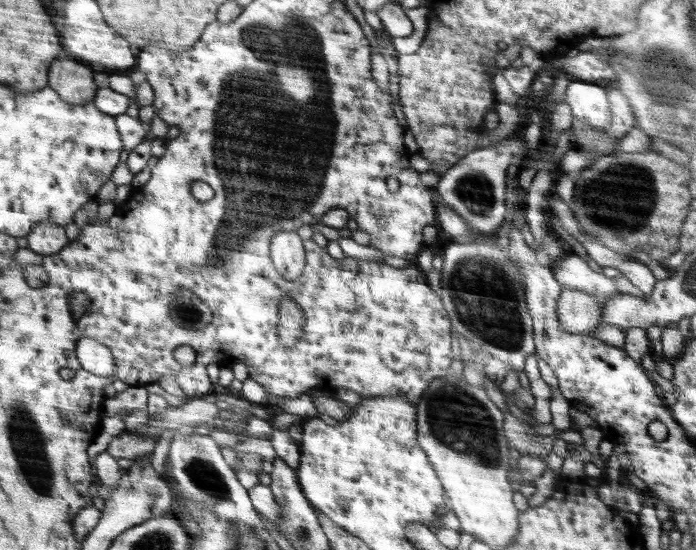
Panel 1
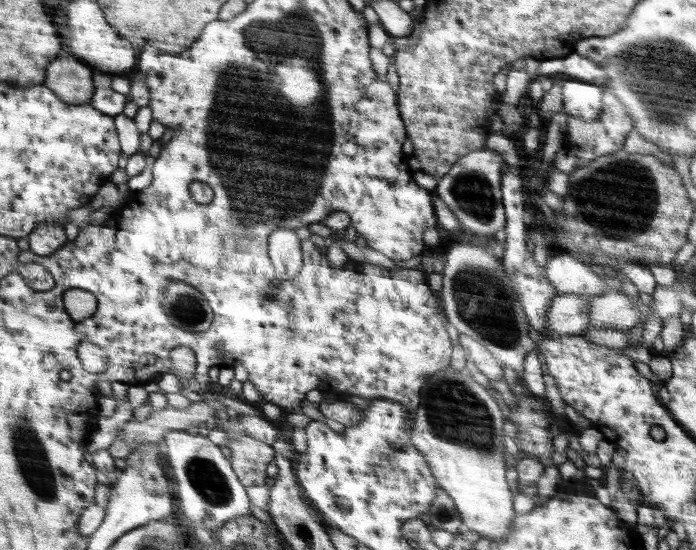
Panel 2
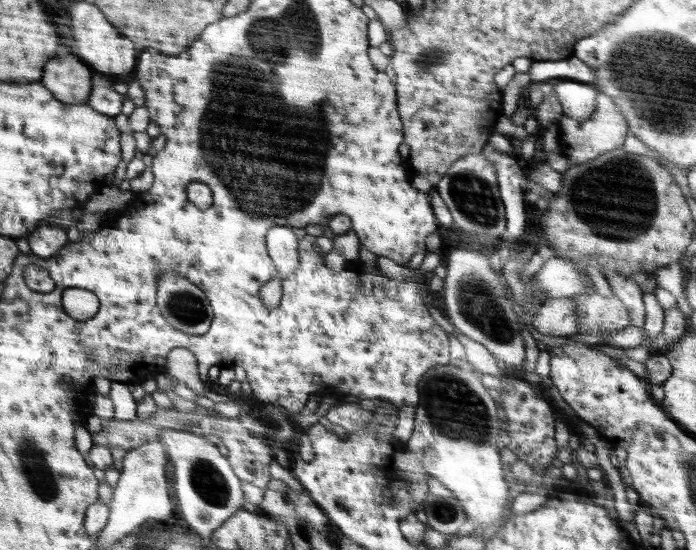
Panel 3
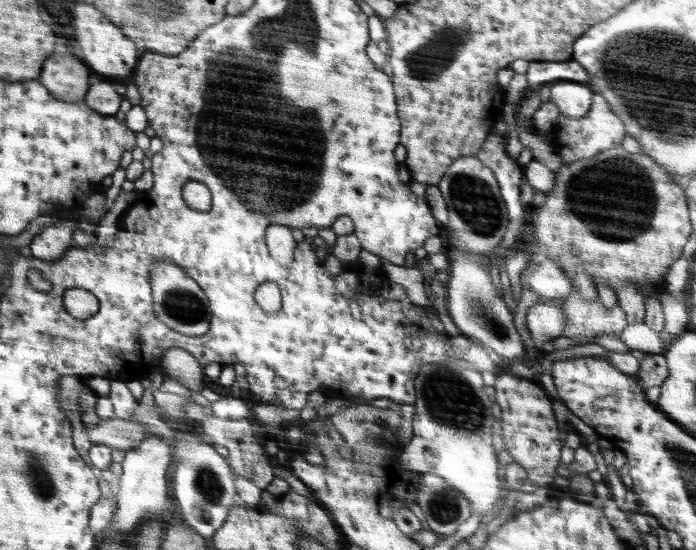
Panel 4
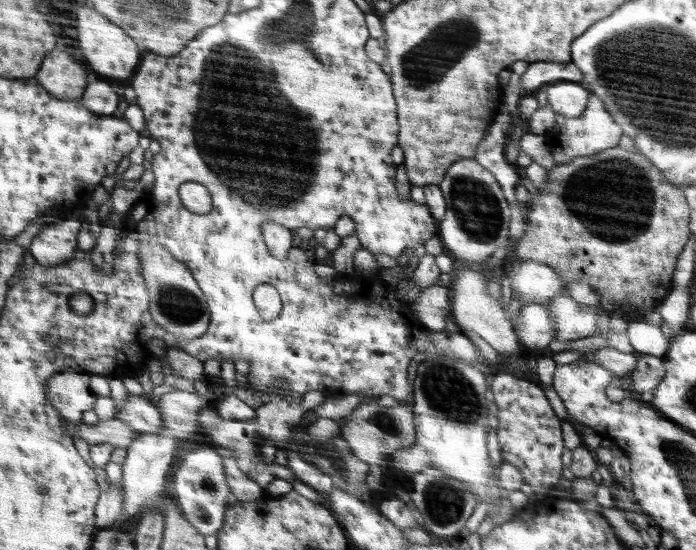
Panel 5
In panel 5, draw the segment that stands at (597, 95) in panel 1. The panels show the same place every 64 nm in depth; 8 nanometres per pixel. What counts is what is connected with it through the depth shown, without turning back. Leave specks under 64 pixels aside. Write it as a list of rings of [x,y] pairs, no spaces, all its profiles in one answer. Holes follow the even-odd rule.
[[[558,82],[545,87],[548,105],[557,114],[574,118],[584,112],[586,104],[592,95],[584,86],[576,82]]]

